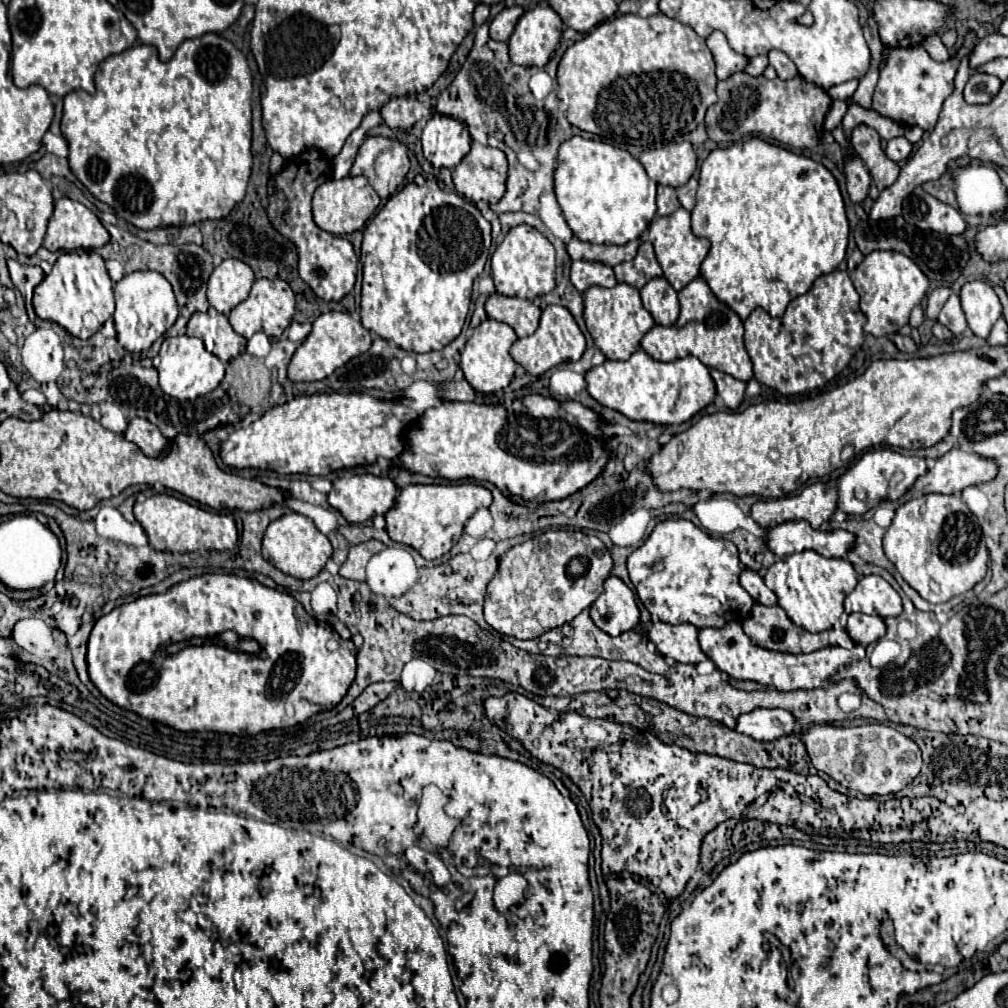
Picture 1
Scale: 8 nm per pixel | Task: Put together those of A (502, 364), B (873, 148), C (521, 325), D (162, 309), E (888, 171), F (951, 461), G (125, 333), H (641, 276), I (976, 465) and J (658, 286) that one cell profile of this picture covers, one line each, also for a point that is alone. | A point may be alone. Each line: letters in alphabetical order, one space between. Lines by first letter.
A
B E
C
D G
F I
H
J

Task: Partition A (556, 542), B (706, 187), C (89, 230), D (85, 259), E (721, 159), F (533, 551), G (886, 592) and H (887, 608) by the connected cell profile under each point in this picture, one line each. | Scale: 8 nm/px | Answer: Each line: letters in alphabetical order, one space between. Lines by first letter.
A F
B E
C
D
G H

